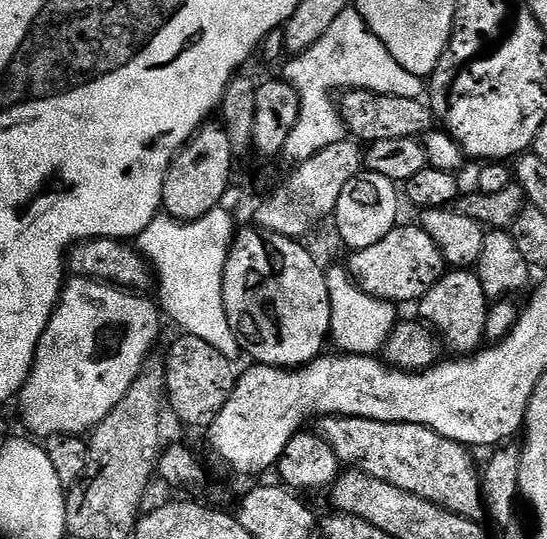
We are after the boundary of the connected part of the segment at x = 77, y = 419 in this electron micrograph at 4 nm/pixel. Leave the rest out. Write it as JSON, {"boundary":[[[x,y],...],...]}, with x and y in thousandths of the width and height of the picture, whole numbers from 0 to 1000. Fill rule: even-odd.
{"boundary":[[[130,516],[117,525],[108,568],[93,586],[82,620],[75,620],[75,635],[64,651],[64,677],[31,737],[42,787],[59,801],[51,801],[59,811],[165,803],[196,774],[199,761],[229,738],[229,724],[243,716],[263,672],[278,659],[276,644],[291,623],[294,579],[269,553],[261,545],[212,534],[207,527],[186,527],[181,519]]]}

